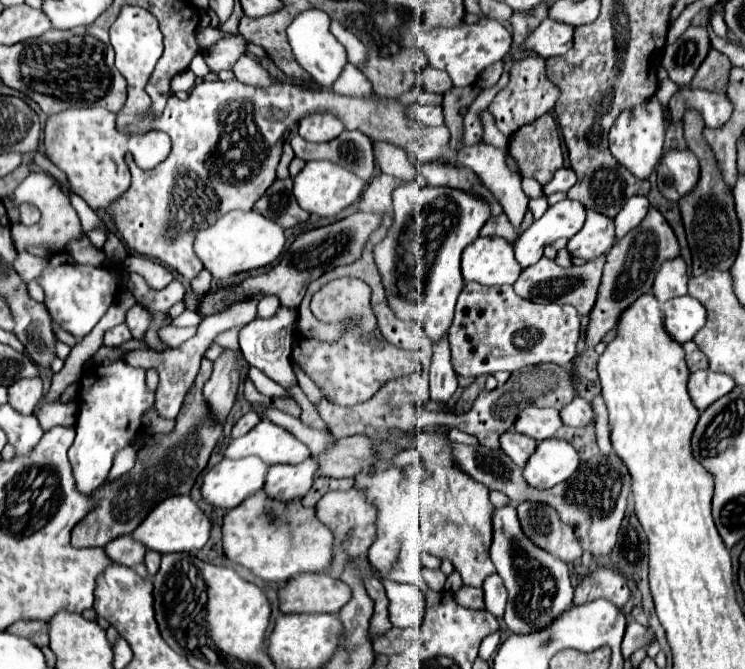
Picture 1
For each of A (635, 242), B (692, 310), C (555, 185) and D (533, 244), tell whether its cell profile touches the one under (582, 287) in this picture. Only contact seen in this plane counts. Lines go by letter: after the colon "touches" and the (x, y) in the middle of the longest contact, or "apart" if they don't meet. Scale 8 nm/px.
A: touches (599, 285)
B: apart
C: apart
D: touches (533, 263)

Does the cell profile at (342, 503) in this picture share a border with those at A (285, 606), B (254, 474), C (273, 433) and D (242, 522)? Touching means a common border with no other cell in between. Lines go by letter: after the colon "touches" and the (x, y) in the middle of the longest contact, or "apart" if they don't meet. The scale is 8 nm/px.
A: touches (332, 575)
B: apart
C: apart
D: touches (332, 535)

